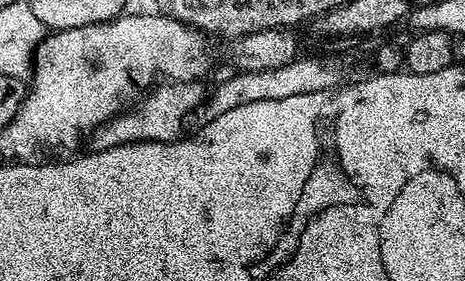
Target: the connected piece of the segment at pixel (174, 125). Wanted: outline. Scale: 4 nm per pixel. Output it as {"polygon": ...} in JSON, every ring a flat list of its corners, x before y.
{"polygon":[[161,82,158,84,161,85,150,96,143,97,141,105,134,112,122,111,114,116,108,124,103,124,101,127,93,129,91,133,91,140,93,139,92,147,96,150,107,150,111,146,133,144,137,140,154,140,155,142,167,142,170,144,173,140,178,139,182,135,180,126,182,125,183,114,202,107,203,101,207,96,206,89,201,89,202,85,197,82]]}

